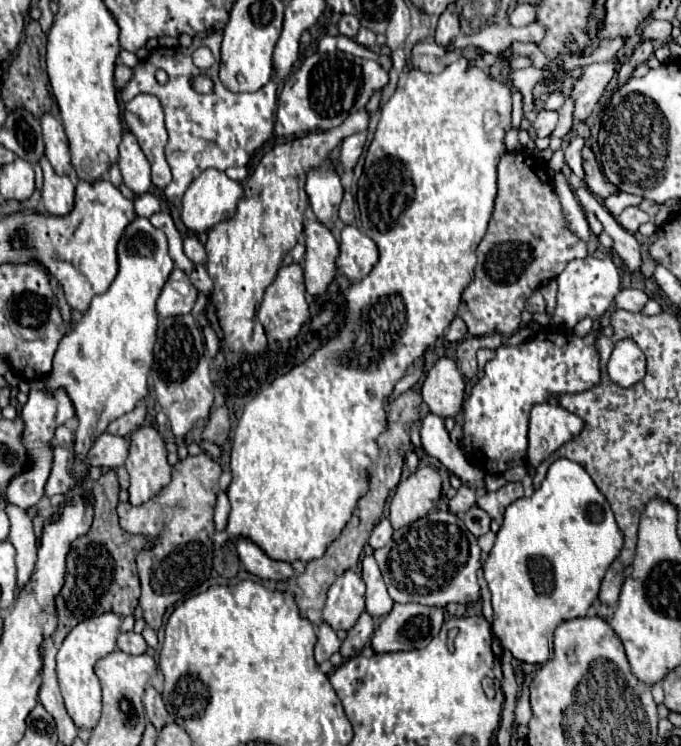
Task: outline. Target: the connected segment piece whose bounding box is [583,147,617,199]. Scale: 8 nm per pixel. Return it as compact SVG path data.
M589 147L583 149L583 169L585 169L585 185L589 187L589 191L593 195L605 199L607 195L617 191L617 189L613 189L613 185L609 185L609 181L605 181L605 175L601 173L597 159Z

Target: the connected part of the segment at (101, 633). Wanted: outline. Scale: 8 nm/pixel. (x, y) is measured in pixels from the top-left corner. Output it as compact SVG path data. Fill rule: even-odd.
M111 611L101 613L97 617L91 617L75 625L71 633L65 637L63 645L59 647L59 653L57 653L59 687L61 687L63 701L65 701L65 709L77 727L93 729L93 725L97 723L97 717L101 715L101 683L97 681L93 667L101 657L115 651L117 635L121 633L119 625L121 625L119 615Z

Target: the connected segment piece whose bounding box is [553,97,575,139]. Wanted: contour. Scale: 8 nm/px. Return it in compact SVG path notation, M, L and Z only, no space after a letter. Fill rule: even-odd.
M567 97L565 103L563 103L563 107L559 109L559 123L557 123L555 131L553 131L555 137L561 137L563 139L571 131L571 127L573 127L573 107L575 107L573 99Z

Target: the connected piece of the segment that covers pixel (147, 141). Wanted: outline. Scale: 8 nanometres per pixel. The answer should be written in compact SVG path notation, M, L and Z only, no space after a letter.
M141 93L125 105L123 119L129 131L137 137L137 143L151 165L153 185L163 189L171 181L171 171L163 153L167 145L167 129L163 123L161 103L157 97Z

